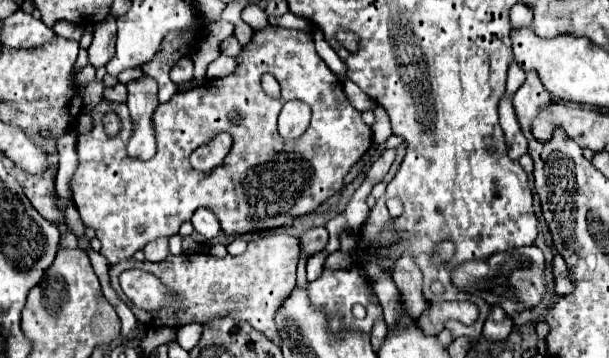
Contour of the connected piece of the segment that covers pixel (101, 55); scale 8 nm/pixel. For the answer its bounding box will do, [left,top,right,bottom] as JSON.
[88,16,116,68]

